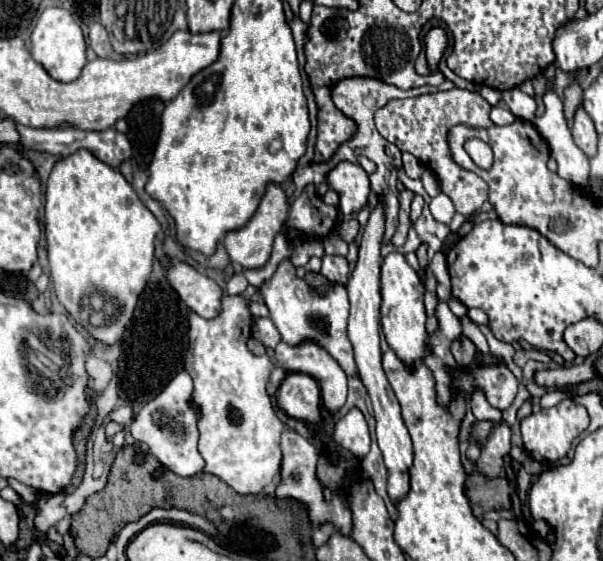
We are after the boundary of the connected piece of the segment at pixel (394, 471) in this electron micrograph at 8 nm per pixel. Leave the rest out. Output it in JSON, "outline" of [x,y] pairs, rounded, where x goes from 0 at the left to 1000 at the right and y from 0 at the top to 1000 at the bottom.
{"outline":[[[635,348],[625,351],[625,365],[615,373],[612,394],[602,408],[599,437],[595,437],[595,462],[592,472],[579,494],[575,519],[582,537],[582,561],[579,561],[579,608],[589,626],[589,647],[595,658],[595,672],[615,708],[619,729],[622,729],[622,750],[625,750],[625,786],[629,800],[635,804],[638,832],[645,840],[645,861],[642,875],[645,886],[658,897],[678,872],[678,832],[685,822],[685,797],[675,772],[675,761],[665,747],[665,729],[658,718],[658,708],[652,693],[645,690],[645,679],[638,672],[638,661],[632,654],[632,619],[629,619],[629,547],[632,547],[632,522],[629,522],[629,476],[632,476],[632,433],[638,415],[638,358]]]}

